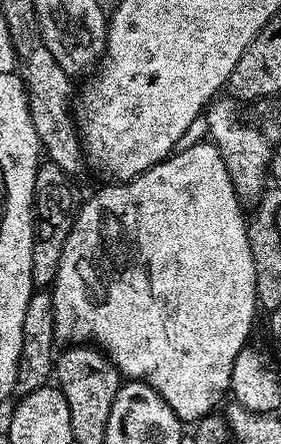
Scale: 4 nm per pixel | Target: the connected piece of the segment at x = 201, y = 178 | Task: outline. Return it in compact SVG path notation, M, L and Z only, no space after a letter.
M212 141L194 143L175 150L168 158L162 159L152 169L140 173L134 179L115 182L115 187L98 191L90 200L83 202L74 218L72 229L64 241L64 253L60 253L60 269L52 284L54 296L54 337L66 345L90 345L105 352L122 377L130 381L147 383L168 401L172 413L183 424L193 425L205 415L211 414L214 407L230 391L232 365L236 357L248 345L246 339L254 327L254 310L259 310L258 290L256 289L256 265L250 248L250 238L246 232L247 216L242 216L243 200L239 199L224 165L220 149Z

